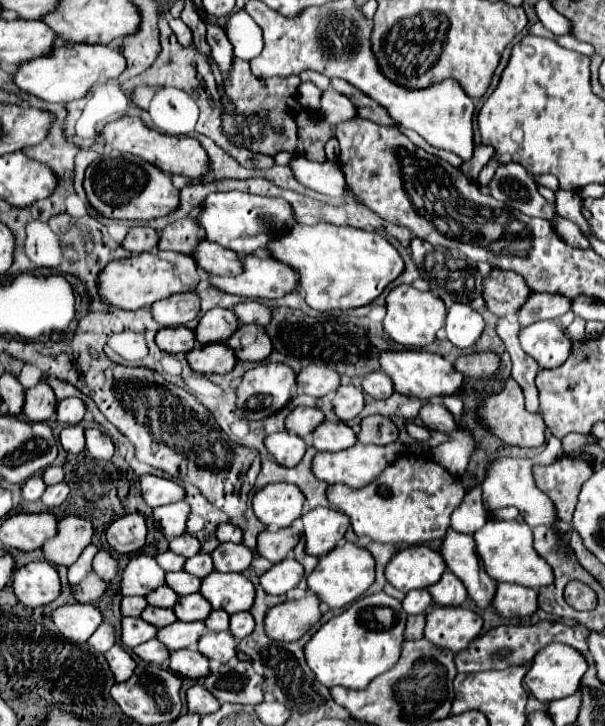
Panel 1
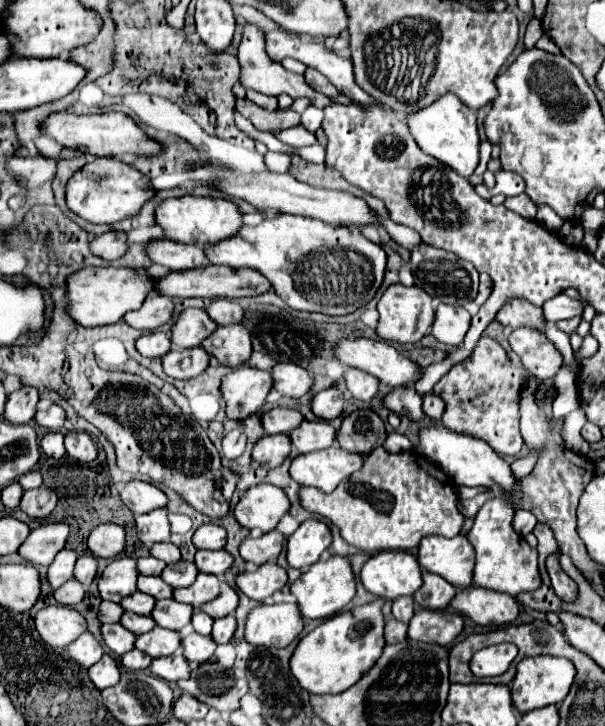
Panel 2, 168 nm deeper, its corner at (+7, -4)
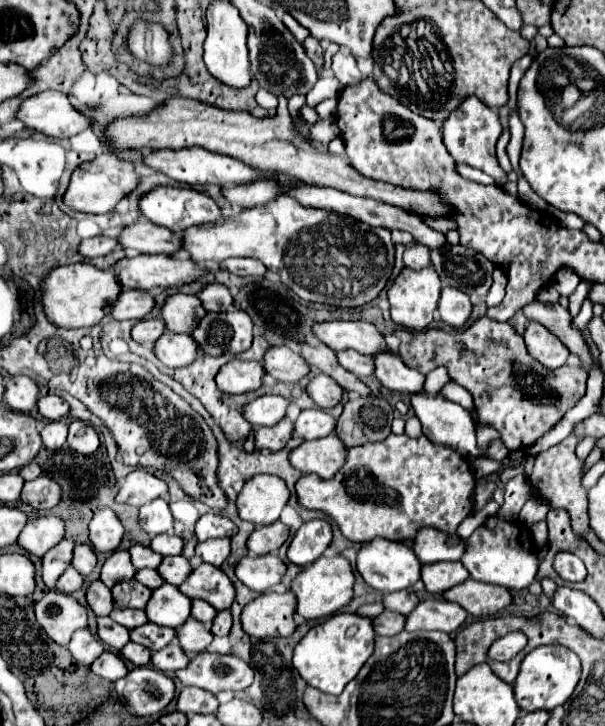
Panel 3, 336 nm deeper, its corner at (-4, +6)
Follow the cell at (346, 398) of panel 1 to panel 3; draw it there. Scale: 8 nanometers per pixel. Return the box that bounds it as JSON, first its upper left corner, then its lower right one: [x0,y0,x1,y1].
[306,374,344,410]

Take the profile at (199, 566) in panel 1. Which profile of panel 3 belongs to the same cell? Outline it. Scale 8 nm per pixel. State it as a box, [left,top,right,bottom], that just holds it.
[158,554,194,586]

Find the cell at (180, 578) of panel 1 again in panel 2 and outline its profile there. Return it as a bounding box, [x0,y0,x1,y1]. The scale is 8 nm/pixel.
[137,576,173,600]

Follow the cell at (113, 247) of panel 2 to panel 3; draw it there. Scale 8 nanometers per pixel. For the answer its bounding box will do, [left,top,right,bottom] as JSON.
[80,236,120,258]

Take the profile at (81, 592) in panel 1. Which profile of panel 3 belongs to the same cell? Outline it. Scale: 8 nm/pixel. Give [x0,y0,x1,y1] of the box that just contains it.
[56,568,84,594]

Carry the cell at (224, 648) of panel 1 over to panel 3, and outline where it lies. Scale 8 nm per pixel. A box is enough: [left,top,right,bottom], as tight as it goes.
[178,618,214,654]

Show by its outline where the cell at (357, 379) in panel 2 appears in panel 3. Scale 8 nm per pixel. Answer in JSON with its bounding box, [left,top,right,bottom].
[338,350,376,380]

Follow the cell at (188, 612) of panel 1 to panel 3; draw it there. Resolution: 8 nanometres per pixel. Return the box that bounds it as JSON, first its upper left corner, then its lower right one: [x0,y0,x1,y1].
[146,584,192,628]

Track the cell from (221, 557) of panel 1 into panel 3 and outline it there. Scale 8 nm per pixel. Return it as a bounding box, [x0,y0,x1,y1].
[196,538,230,566]

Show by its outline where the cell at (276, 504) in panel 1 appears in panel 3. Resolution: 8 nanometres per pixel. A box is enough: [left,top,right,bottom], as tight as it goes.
[238,476,290,526]

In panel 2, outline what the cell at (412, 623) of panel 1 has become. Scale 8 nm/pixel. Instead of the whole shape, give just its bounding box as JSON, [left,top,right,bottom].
[385,620,407,644]

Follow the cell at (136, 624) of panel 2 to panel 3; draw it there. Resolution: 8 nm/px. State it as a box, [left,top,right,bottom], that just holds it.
[110,608,148,630]

